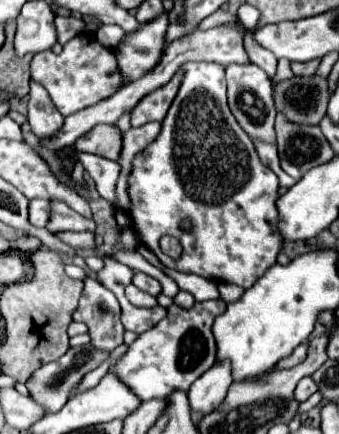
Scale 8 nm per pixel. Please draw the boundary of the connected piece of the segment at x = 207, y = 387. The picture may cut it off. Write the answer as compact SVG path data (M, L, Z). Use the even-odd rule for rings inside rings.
M224 361L212 365L202 377L198 377L196 383L190 385L188 389L190 409L200 415L212 413L212 409L218 409L220 401L224 401L230 385L232 385L230 363Z

